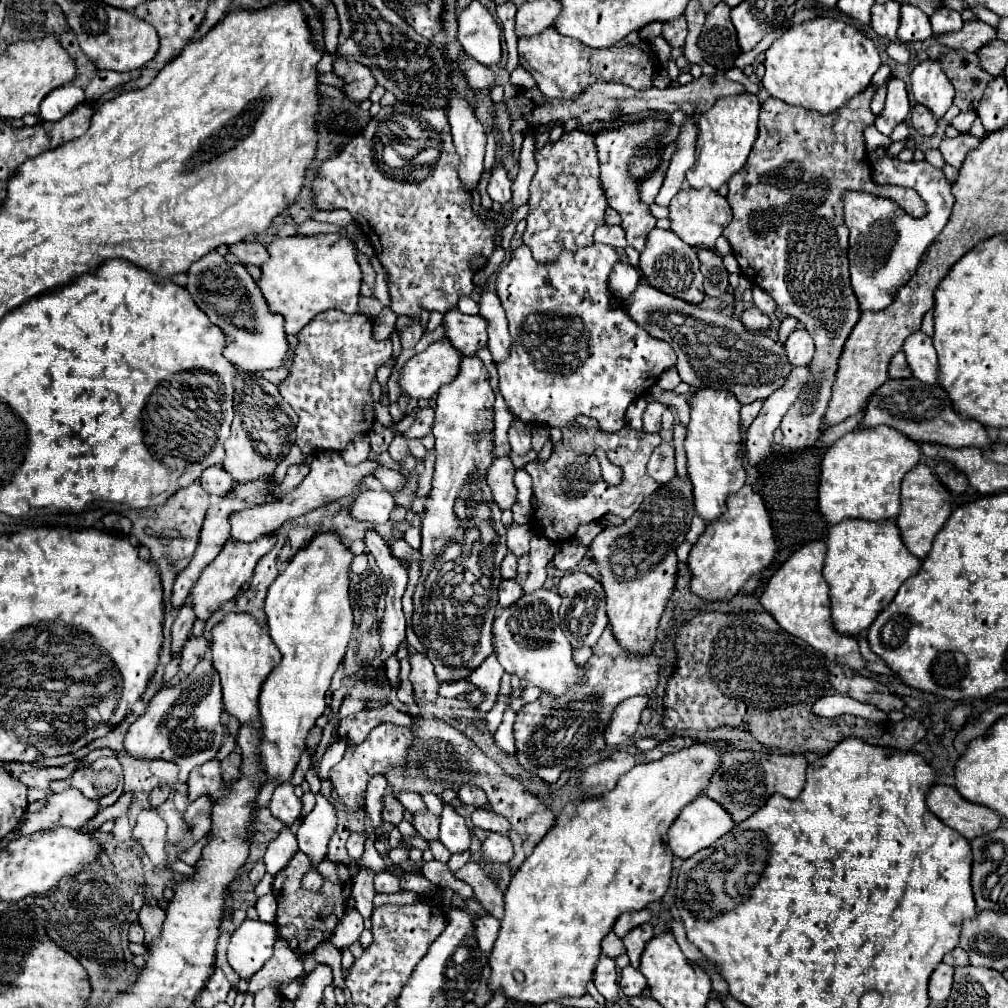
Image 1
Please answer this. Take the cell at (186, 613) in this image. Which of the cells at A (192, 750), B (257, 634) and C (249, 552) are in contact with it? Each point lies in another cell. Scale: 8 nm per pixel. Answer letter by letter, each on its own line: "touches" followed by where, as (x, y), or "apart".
A: apart
B: apart
C: touches (194, 610)

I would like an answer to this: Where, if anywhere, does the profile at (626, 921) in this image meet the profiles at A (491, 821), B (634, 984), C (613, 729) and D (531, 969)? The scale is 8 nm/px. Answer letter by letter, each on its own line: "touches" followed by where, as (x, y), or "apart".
A: apart
B: apart
C: apart
D: touches (630, 911)

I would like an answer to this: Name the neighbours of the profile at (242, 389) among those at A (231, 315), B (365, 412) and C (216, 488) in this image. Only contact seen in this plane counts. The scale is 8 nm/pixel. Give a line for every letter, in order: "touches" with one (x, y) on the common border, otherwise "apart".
A: touches (249, 372)
B: touches (291, 407)
C: touches (228, 474)

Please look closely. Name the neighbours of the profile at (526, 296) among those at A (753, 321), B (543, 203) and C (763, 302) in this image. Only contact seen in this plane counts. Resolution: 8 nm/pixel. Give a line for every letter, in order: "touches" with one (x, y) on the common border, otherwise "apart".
A: apart
B: touches (559, 254)
C: apart

